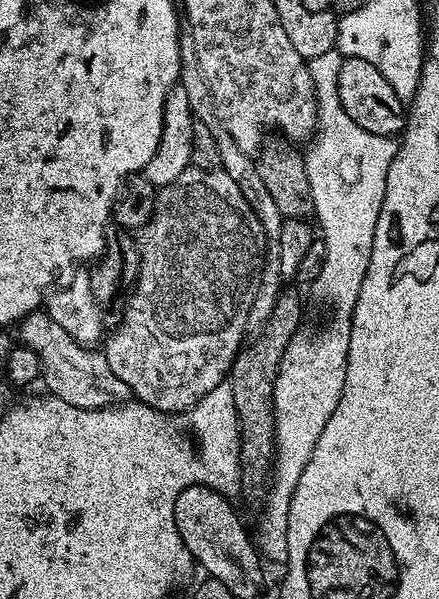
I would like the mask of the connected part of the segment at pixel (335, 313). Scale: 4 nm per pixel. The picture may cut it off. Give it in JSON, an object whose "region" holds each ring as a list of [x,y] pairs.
{"region":[[[337,50],[321,53],[307,64],[315,86],[317,101],[317,130],[310,140],[305,162],[314,218],[319,218],[323,230],[321,242],[325,245],[325,265],[316,277],[313,290],[323,303],[331,303],[331,320],[320,331],[308,335],[297,333],[289,341],[283,354],[275,382],[275,461],[273,482],[262,504],[263,516],[259,519],[257,547],[264,560],[282,564],[289,549],[289,501],[313,449],[325,421],[333,417],[333,409],[341,401],[341,389],[345,389],[345,369],[349,357],[349,333],[353,309],[361,293],[361,281],[365,281],[365,269],[369,269],[369,257],[373,249],[373,233],[377,229],[377,217],[381,213],[381,201],[385,201],[385,185],[389,165],[397,150],[392,136],[369,133],[361,129],[341,105],[337,97],[337,73],[344,56]]]}

